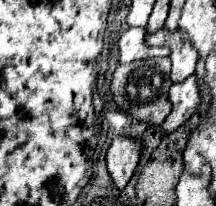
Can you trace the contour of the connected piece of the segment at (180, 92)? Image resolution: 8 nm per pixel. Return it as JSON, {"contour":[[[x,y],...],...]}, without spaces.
{"contour":[[[188,76],[184,82],[172,84],[168,100],[172,102],[172,112],[160,124],[162,134],[168,134],[168,132],[180,128],[192,116],[194,108],[200,104],[200,92],[196,86],[196,76]]]}

